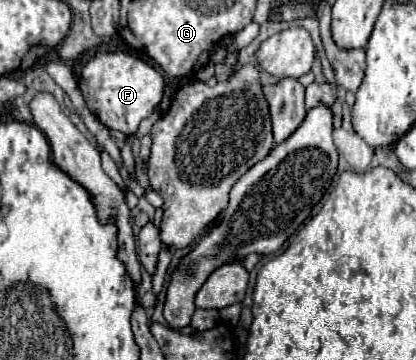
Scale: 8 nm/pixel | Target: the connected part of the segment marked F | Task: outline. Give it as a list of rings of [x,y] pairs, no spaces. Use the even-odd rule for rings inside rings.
[[[100,52],[82,66],[78,86],[86,106],[104,126],[130,136],[138,130],[138,124],[160,104],[166,84],[160,70],[138,56],[128,52]]]

